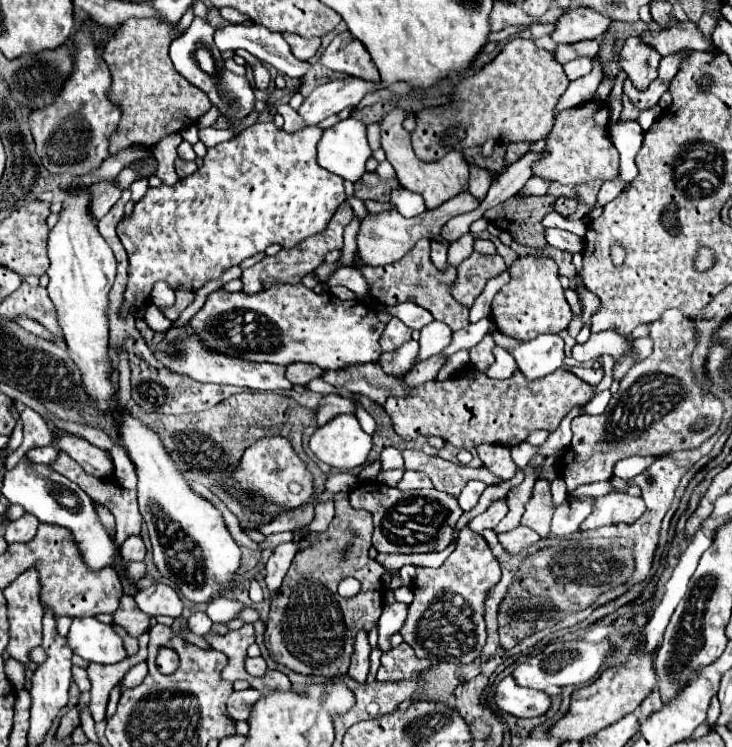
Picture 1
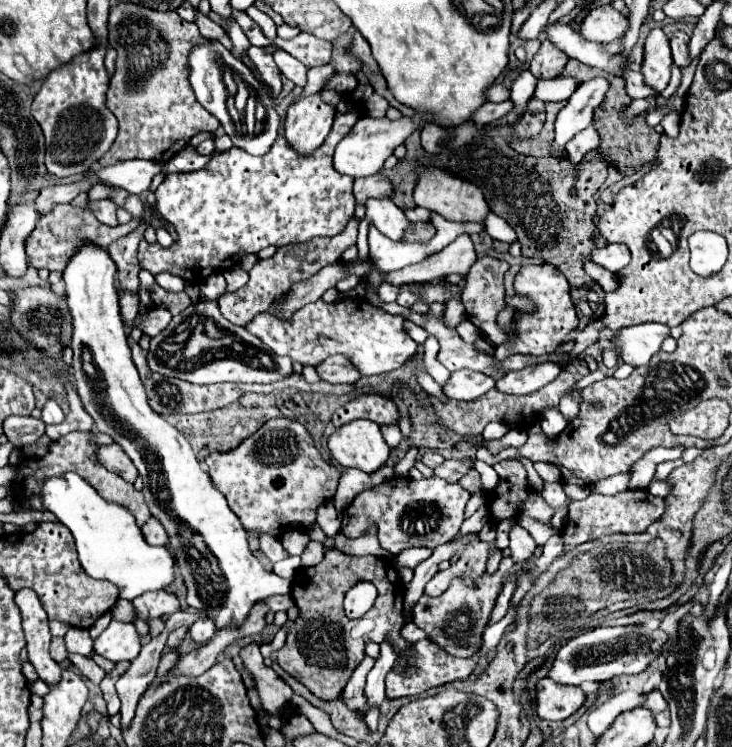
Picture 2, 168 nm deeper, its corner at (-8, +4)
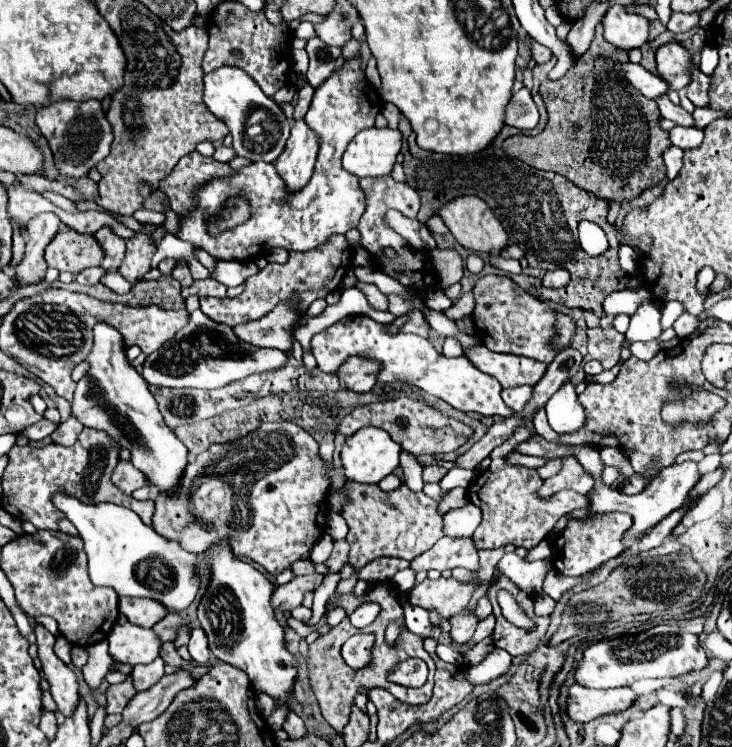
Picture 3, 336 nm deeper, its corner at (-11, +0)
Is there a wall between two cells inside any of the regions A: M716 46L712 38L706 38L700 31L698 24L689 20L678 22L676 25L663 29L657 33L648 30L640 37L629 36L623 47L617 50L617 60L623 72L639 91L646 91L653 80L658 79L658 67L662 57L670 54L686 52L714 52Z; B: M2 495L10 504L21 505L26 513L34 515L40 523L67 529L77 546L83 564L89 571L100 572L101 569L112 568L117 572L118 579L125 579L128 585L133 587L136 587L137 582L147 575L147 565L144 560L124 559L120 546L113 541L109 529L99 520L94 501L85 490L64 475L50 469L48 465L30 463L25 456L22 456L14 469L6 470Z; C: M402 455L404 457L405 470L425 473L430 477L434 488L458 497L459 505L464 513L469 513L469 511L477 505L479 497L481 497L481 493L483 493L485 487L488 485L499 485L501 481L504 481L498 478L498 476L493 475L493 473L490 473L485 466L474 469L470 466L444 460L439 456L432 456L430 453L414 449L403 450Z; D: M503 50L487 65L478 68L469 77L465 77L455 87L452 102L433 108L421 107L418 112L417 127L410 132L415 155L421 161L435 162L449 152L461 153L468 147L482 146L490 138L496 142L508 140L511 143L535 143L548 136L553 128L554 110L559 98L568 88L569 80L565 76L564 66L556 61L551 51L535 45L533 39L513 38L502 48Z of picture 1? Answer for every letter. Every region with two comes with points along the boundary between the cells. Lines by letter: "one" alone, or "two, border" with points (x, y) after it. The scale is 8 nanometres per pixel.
A: two, border (639, 37), (650, 44), (662, 56)
B: one
C: two, border (487, 485), (482, 480), (472, 479), (460, 491), (458, 496)
D: one

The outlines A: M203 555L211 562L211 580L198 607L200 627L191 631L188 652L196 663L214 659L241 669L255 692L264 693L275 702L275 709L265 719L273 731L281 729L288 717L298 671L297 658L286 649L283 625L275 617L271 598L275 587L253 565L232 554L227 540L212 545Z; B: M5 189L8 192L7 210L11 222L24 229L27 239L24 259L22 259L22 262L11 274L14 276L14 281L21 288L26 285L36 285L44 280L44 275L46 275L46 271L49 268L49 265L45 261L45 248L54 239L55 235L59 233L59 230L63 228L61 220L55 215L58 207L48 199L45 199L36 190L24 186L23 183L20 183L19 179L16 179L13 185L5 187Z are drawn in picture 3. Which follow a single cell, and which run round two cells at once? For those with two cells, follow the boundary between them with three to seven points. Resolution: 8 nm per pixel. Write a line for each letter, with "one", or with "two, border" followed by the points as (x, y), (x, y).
A: two, border (200, 626), (206, 637), (212, 657)
B: two, border (54, 213), (51, 211), (37, 213), (24, 229)

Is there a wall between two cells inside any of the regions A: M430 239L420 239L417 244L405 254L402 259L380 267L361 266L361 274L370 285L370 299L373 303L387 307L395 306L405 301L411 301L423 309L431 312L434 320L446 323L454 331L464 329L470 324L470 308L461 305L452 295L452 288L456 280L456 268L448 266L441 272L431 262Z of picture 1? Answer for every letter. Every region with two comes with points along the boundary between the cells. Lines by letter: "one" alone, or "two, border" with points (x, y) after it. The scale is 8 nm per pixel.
A: one

